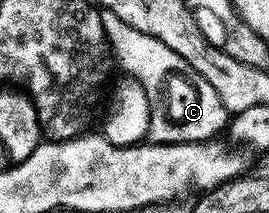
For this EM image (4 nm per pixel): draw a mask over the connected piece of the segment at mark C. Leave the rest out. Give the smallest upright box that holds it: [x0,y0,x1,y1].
[111,34,227,143]

